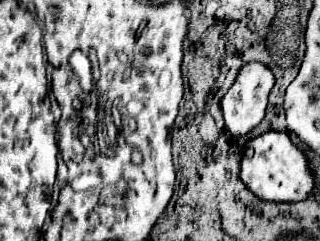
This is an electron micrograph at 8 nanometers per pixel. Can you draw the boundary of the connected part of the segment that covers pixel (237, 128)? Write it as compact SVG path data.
M249 62L249 64L245 64L241 68L235 84L223 96L223 102L221 102L223 116L225 116L225 128L229 130L231 136L235 136L235 138L247 136L257 124L263 122L265 108L267 108L267 98L269 98L271 88L273 88L273 74L271 74L271 70L265 64Z

